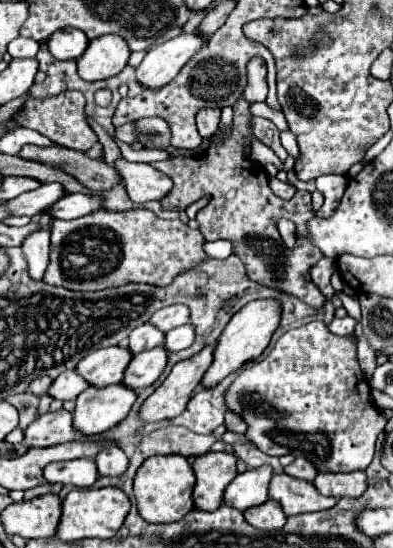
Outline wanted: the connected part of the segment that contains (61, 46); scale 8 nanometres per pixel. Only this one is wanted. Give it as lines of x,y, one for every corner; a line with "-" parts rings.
66,29
58,31
48,39
48,49
56,59
80,59
88,47
88,39
78,29

